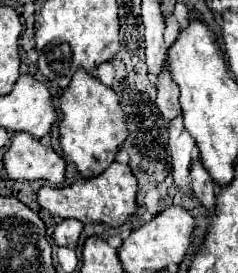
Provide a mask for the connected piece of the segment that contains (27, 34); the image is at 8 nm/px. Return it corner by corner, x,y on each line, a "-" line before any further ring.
34,16
26,18
26,28
24,28
24,34
22,34
20,42
22,42
24,50
30,50
30,48
36,46
36,42
34,42

